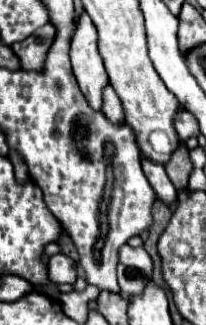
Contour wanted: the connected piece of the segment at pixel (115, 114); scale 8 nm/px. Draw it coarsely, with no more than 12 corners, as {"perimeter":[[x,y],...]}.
{"perimeter":[[110,86],[104,90],[104,114],[124,124],[122,102]]}

